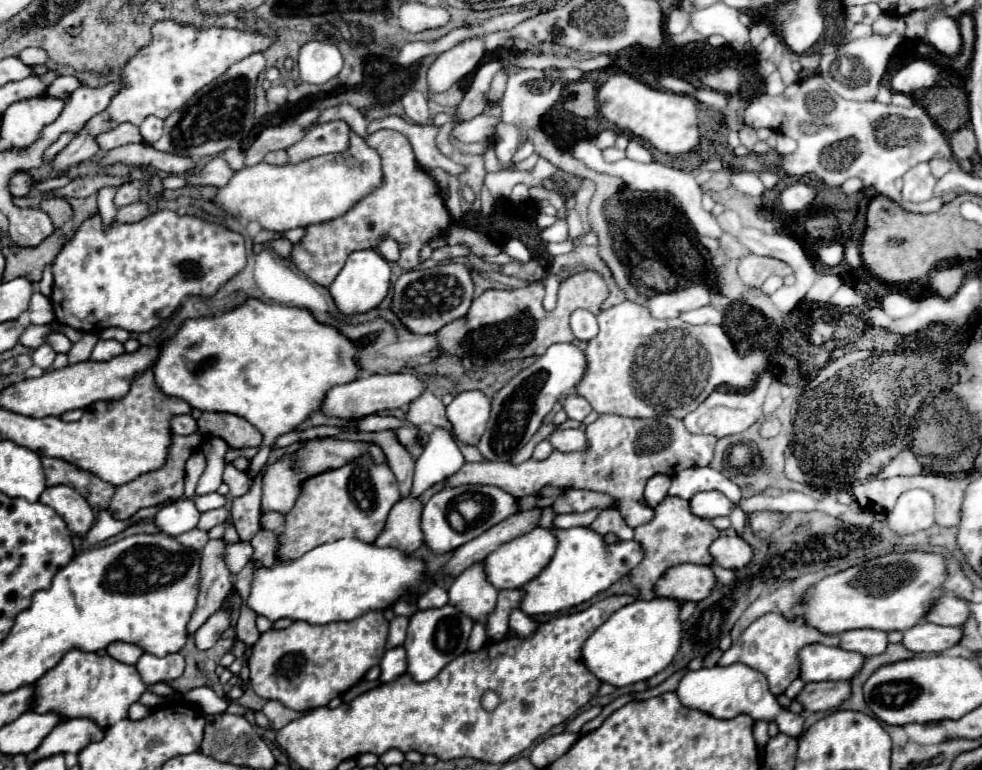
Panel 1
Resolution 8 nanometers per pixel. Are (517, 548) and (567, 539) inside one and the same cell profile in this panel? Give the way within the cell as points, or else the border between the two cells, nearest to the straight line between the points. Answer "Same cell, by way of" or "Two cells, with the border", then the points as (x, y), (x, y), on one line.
Two cells, with the border (522, 588), (526, 583), (538, 577), (550, 564), (558, 546), (558, 538), (555, 536), (555, 533), (551, 529), (544, 529), (542, 526), (539, 526)

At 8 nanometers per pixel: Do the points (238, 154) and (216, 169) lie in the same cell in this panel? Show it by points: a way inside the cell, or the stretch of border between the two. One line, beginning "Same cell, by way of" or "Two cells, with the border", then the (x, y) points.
Two cells, with the border (221, 155), (228, 162), (228, 165), (230, 165), (230, 167), (234, 169), (235, 172)

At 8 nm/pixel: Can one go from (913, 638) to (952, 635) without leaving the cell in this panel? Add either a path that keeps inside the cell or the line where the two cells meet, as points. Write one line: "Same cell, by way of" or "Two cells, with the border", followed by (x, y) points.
Same cell, by way of (925, 632)

